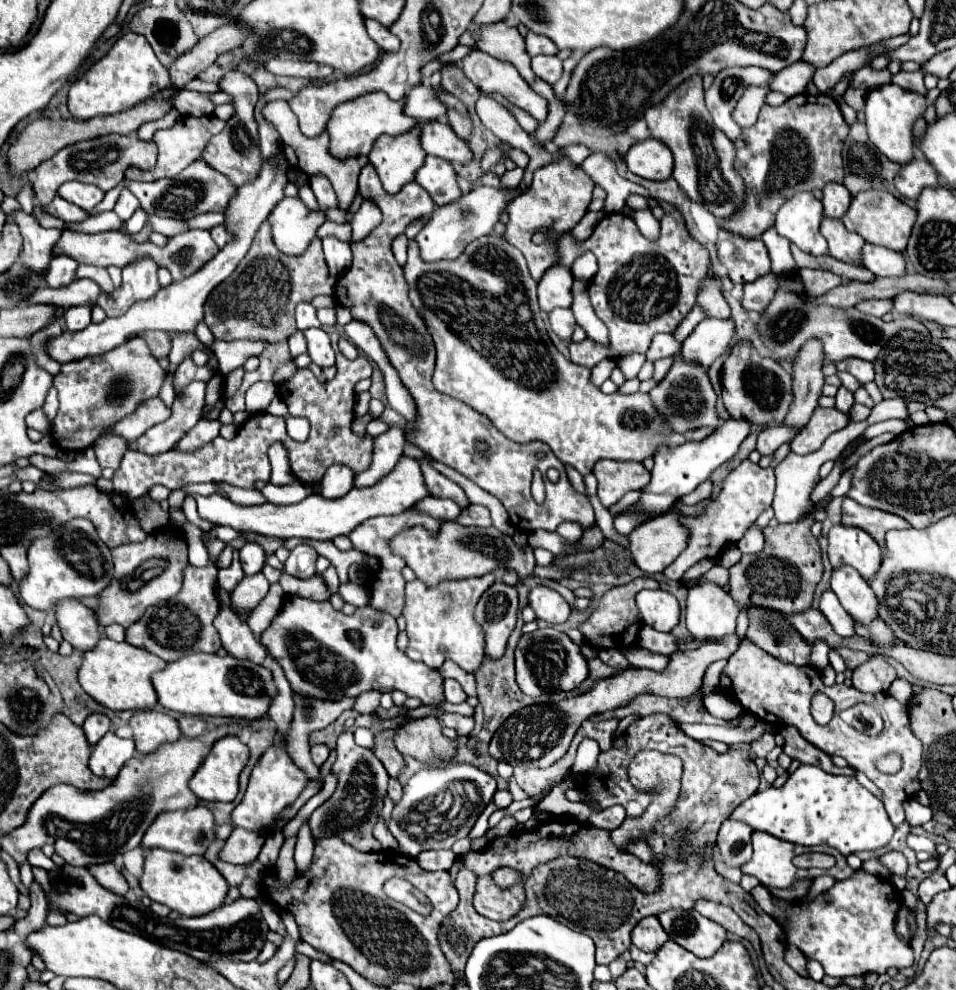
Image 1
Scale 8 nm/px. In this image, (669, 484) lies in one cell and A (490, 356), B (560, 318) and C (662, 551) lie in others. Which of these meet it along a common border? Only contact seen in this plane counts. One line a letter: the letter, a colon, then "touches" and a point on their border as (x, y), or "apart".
A: touches (667, 446)
B: apart
C: touches (650, 520)

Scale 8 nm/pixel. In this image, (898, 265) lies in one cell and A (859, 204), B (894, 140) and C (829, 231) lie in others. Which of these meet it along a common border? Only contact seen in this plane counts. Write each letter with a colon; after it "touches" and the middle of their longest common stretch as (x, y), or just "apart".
A: touches (883, 246)
B: apart
C: touches (860, 256)

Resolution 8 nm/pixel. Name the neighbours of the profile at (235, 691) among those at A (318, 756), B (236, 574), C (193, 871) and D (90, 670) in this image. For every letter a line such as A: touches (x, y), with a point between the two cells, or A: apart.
A: apart
B: apart
C: apart
D: touches (153, 683)

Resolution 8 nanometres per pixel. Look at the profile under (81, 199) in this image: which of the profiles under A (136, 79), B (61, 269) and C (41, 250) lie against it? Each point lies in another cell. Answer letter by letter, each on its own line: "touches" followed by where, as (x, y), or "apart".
A: apart
B: apart
C: apart

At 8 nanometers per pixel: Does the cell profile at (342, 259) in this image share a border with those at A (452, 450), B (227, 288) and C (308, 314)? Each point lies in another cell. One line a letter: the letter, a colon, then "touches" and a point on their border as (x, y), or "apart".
A: touches (351, 260)
B: touches (326, 262)
C: apart

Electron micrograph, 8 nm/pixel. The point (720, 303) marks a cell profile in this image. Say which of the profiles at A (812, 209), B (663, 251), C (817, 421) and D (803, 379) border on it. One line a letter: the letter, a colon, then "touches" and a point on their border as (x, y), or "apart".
A: apart
B: touches (700, 284)
C: apart
D: apart

